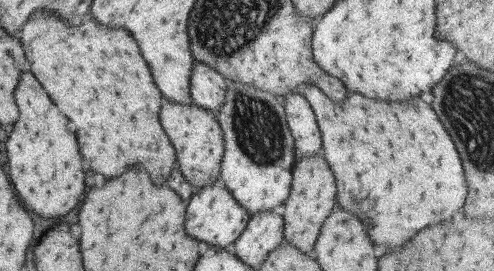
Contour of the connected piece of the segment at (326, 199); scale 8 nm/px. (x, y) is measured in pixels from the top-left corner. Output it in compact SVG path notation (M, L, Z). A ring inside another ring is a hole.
M318 154L297 159L293 166L291 191L281 207L284 219L283 240L308 254L314 248L314 242L318 238L324 220L334 210L334 204L336 204L336 184L334 174L328 168L326 160Z

